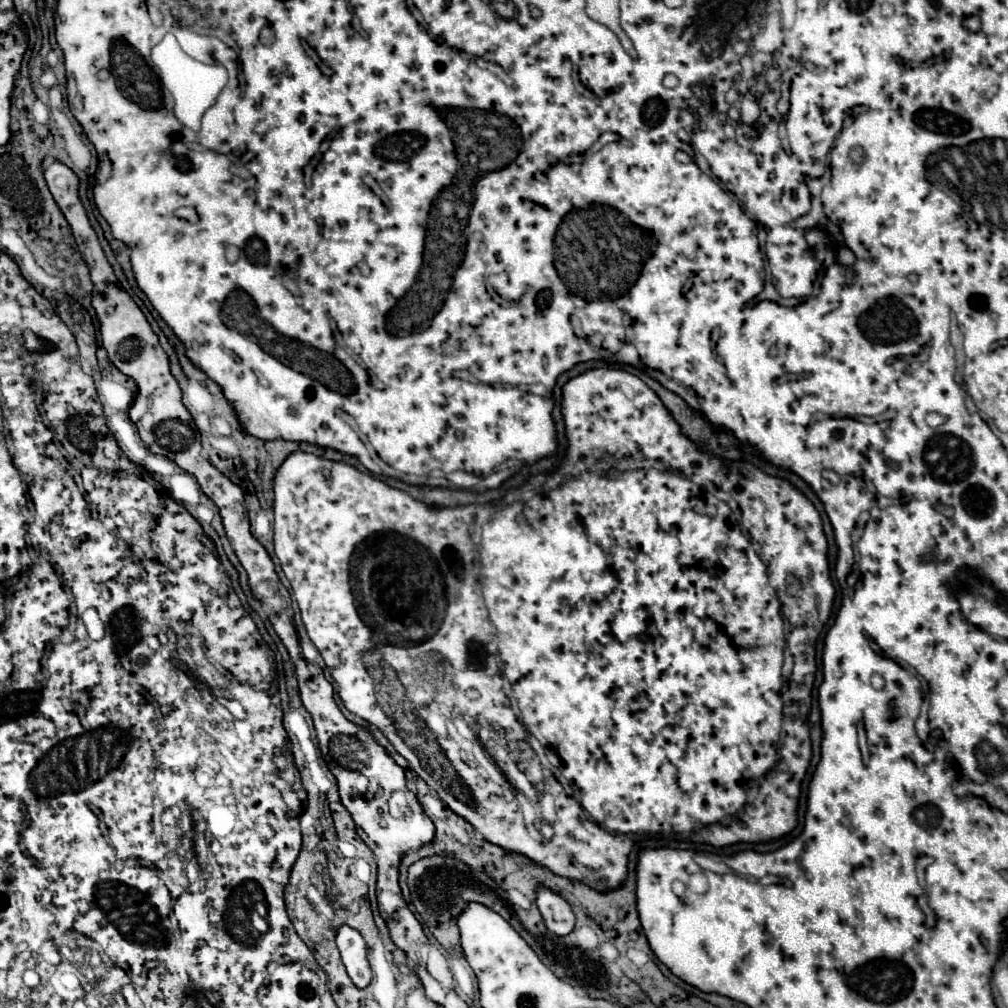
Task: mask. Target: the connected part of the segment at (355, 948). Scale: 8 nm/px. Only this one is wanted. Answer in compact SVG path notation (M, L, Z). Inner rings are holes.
M341 926L337 930L337 948L341 952L341 960L347 968L351 982L357 988L369 986L373 974L367 959L368 950L361 934L349 926Z

